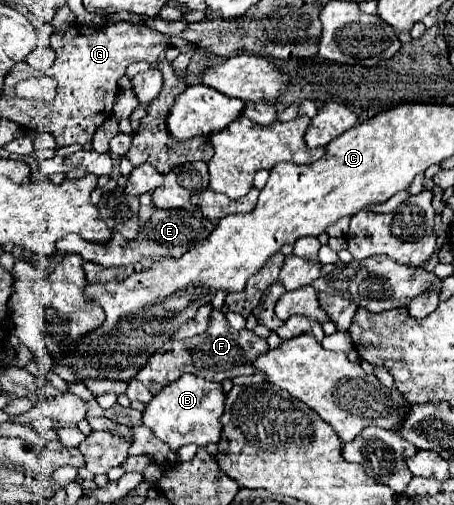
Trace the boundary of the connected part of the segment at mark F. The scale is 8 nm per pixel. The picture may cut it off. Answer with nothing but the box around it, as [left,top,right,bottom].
[139,310,267,394]

